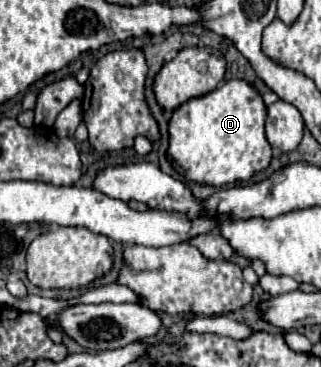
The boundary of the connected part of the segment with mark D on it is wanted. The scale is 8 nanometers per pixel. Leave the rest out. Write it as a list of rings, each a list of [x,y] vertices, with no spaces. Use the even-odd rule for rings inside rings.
[[[230,79],[222,87],[214,89],[204,97],[194,97],[180,105],[170,119],[168,125],[168,157],[184,171],[188,181],[212,187],[232,185],[236,181],[248,181],[256,173],[264,171],[270,165],[272,149],[264,135],[264,121],[266,121],[266,105],[260,93],[242,79]]]

